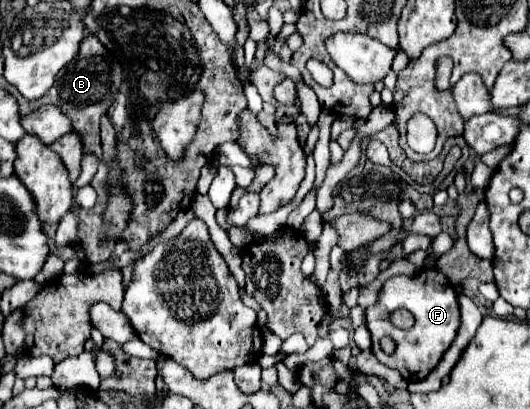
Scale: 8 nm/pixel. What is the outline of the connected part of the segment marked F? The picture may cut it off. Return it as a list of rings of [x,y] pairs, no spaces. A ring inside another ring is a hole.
[[[426,267],[412,277],[408,277],[408,275],[390,277],[378,293],[378,301],[366,309],[366,327],[372,335],[372,351],[380,363],[384,363],[388,367],[390,367],[390,363],[394,363],[392,369],[400,371],[400,375],[410,383],[422,381],[438,365],[444,351],[450,347],[452,339],[458,333],[460,313],[458,313],[456,291],[450,285],[450,281],[446,279],[446,275],[436,267]],[[400,307],[408,309],[415,318],[413,327],[408,331],[402,331],[390,323],[390,313]],[[386,335],[392,337],[396,343],[396,349],[394,349],[394,353],[398,353],[396,359],[394,359],[394,353],[392,353],[392,357],[386,357],[386,353],[380,349],[378,339],[382,339]]]

